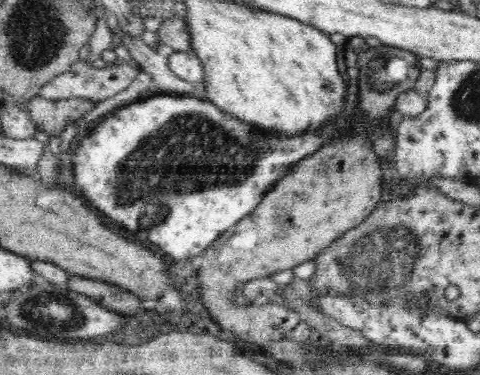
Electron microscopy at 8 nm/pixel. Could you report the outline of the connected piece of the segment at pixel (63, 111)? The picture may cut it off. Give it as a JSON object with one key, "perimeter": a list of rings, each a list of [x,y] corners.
{"perimeter":[[[39,95],[27,101],[27,112],[37,129],[50,136],[65,130],[65,127],[95,109],[97,102],[87,98],[71,98],[68,100],[51,101]]]}

